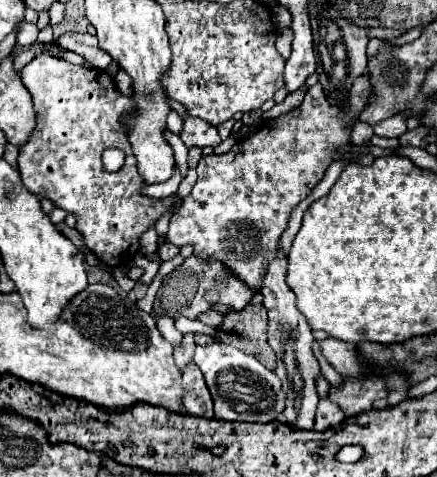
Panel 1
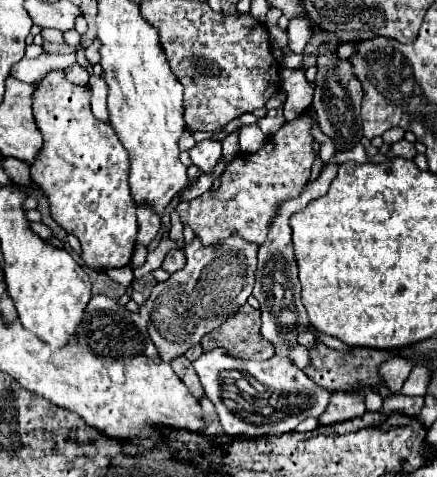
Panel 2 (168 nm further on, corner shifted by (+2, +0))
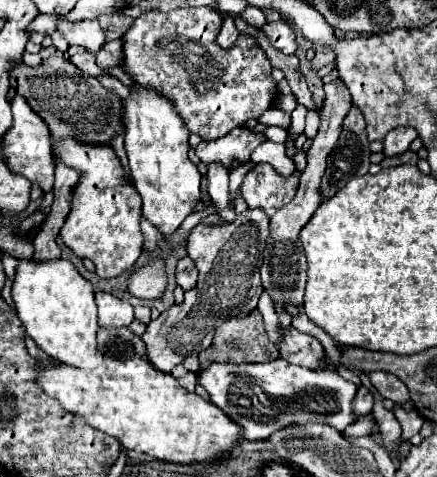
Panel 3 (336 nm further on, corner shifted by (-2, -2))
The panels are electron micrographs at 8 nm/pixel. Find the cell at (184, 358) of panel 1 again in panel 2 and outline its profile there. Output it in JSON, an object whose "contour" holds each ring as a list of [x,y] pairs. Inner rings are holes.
{"contour":[[[233,236],[221,246],[203,246],[197,238],[185,246],[187,264],[185,268],[173,272],[169,280],[157,282],[145,300],[145,304],[139,306],[139,314],[147,320],[149,334],[153,336],[153,342],[161,356],[183,356],[189,346],[193,346],[191,340],[201,340],[207,332],[221,326],[229,316],[233,316],[252,295],[255,285],[255,273],[257,269],[257,244],[251,244],[247,240],[241,240],[239,236]]]}

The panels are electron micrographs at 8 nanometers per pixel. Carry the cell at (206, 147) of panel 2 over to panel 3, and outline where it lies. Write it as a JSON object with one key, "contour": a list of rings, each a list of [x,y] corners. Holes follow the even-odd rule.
{"contour":[[[211,164],[209,172],[207,172],[207,182],[209,182],[207,190],[211,196],[211,204],[215,206],[215,214],[225,222],[233,222],[235,210],[231,208],[229,172],[221,164]]]}

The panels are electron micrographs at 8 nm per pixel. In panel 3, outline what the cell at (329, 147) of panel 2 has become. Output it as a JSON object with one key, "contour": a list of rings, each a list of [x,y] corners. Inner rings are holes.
{"contour":[[[319,111],[307,112],[304,133],[308,139],[313,139],[315,137],[315,132],[318,132],[319,122]]]}

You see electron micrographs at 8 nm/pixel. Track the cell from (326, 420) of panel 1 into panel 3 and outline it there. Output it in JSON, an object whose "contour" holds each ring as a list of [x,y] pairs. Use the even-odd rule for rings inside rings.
{"contour":[[[359,386],[359,392],[355,396],[355,414],[367,416],[371,414],[371,408],[373,408],[373,394],[369,392],[367,386]]]}

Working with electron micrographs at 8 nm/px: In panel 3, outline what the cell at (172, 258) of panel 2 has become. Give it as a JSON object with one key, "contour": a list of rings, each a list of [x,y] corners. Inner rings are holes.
{"contour":[[[189,256],[177,264],[177,282],[183,290],[191,290],[197,284],[197,268]]]}

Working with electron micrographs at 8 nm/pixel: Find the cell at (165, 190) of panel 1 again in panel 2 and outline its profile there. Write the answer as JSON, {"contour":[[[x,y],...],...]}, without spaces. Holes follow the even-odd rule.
{"contour":[[[137,204],[137,222],[139,222],[139,232],[137,232],[137,244],[149,246],[149,242],[157,236],[161,228],[161,220],[149,204]]]}

